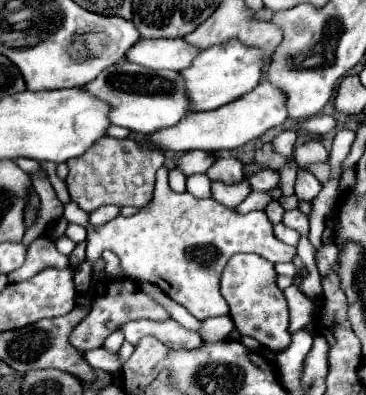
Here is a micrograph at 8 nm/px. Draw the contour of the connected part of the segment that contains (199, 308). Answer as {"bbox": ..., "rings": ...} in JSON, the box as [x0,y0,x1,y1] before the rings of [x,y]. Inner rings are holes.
{"bbox":[64,168,296,320],"rings":[[[160,168],[156,174],[156,190],[148,208],[142,208],[134,216],[118,216],[104,226],[92,226],[88,212],[70,202],[64,208],[64,218],[72,224],[80,224],[88,232],[86,262],[76,268],[74,284],[84,294],[92,276],[92,260],[100,258],[104,250],[112,250],[120,258],[120,268],[126,278],[142,280],[162,288],[174,302],[184,306],[194,318],[206,320],[212,316],[226,316],[228,304],[220,294],[220,274],[232,254],[252,252],[272,264],[290,262],[296,256],[296,248],[280,242],[272,232],[272,222],[260,210],[240,214],[214,198],[194,198],[190,192],[172,192],[168,186],[168,168]]]}

